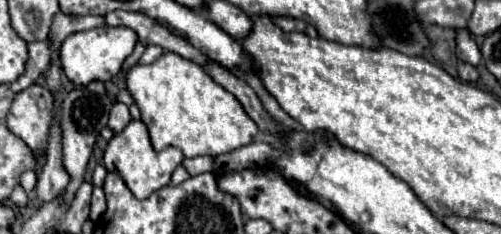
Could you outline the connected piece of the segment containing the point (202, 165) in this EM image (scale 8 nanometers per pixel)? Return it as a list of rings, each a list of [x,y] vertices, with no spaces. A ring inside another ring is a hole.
[[[193,157],[193,159],[185,159],[183,167],[191,173],[191,175],[199,175],[205,171],[213,169],[213,159],[211,157]]]

